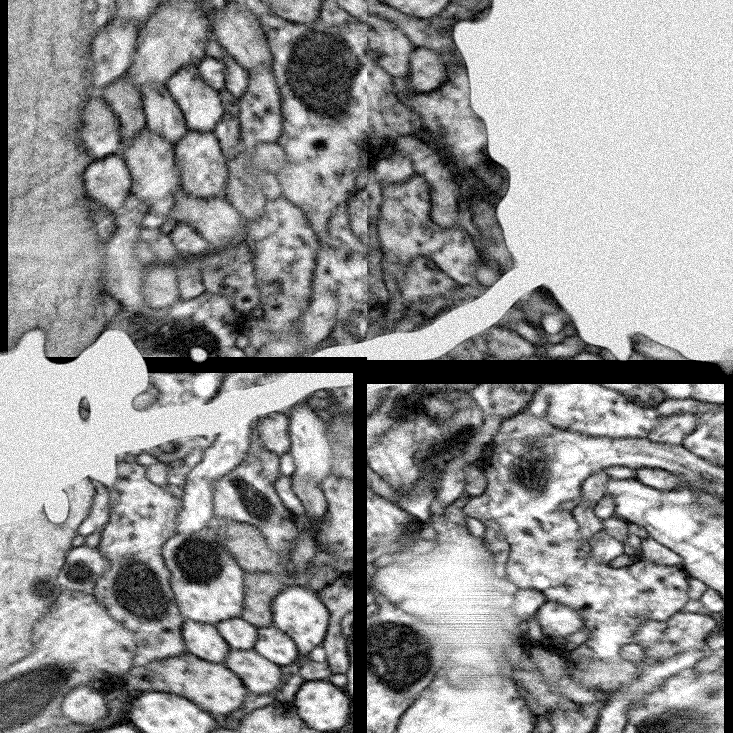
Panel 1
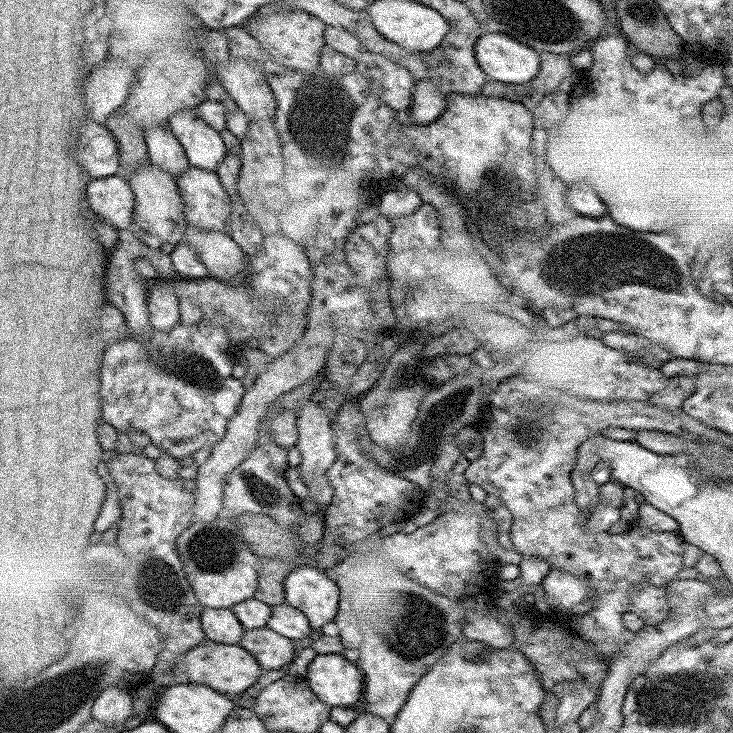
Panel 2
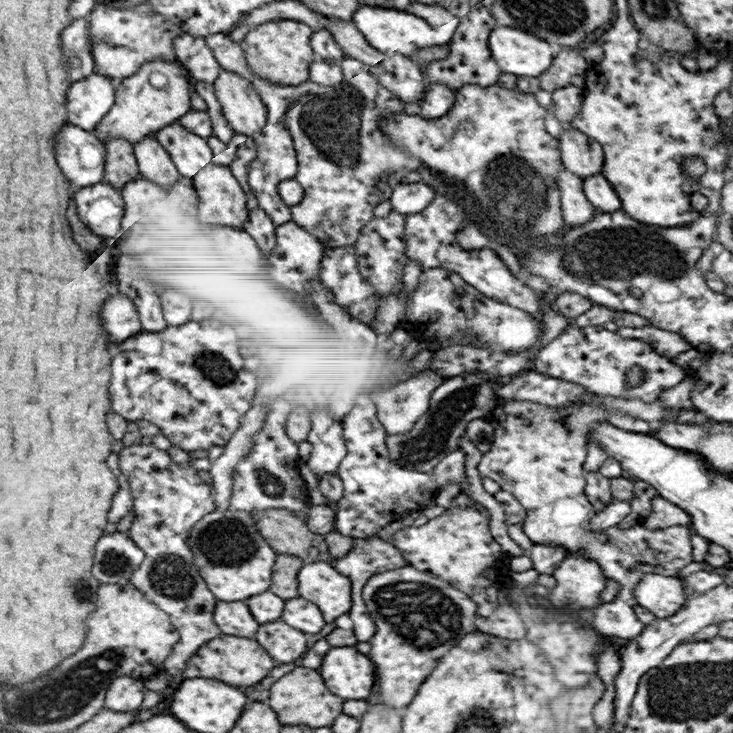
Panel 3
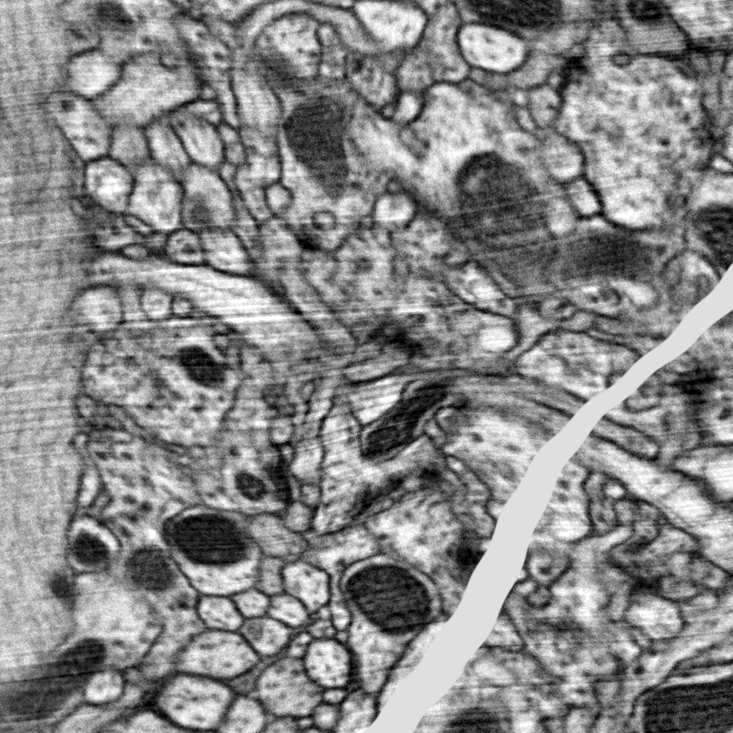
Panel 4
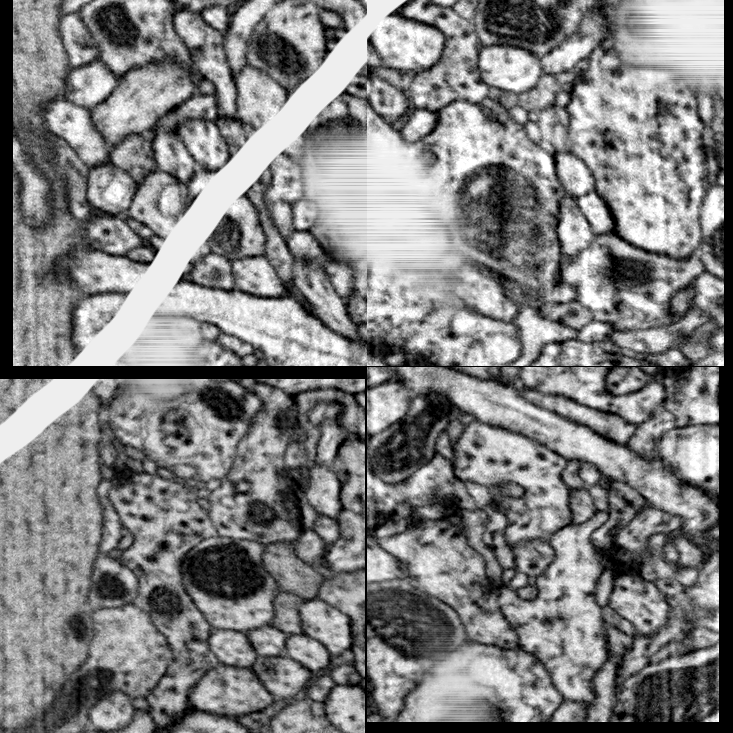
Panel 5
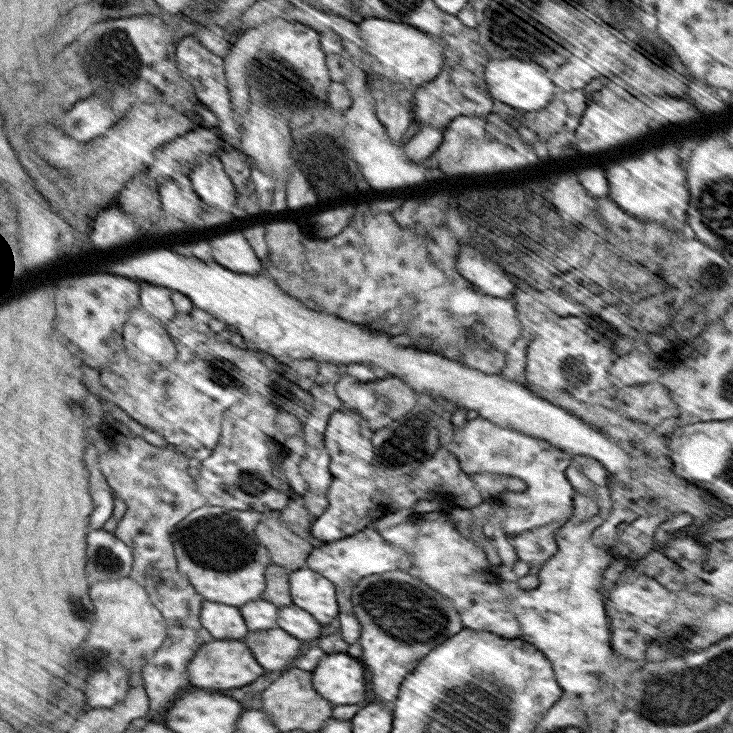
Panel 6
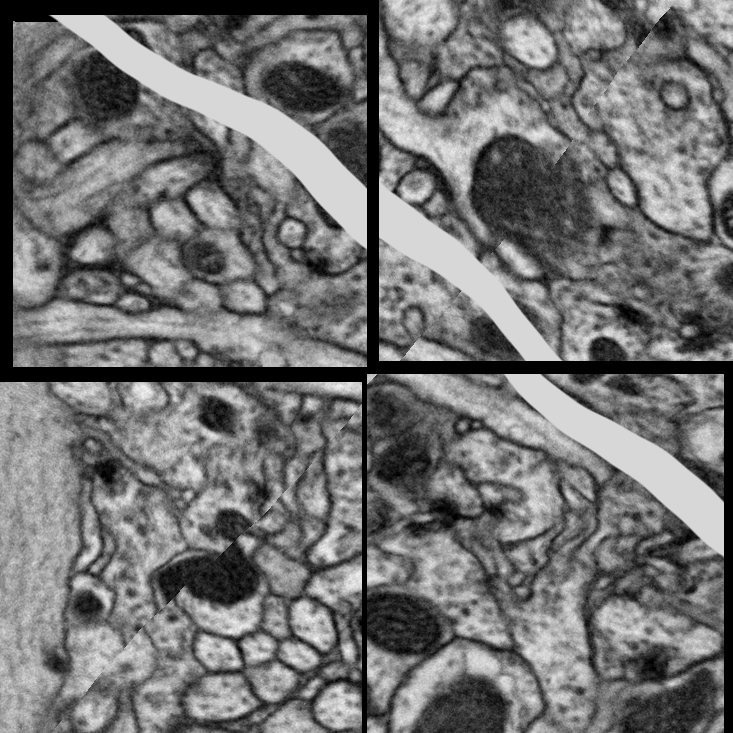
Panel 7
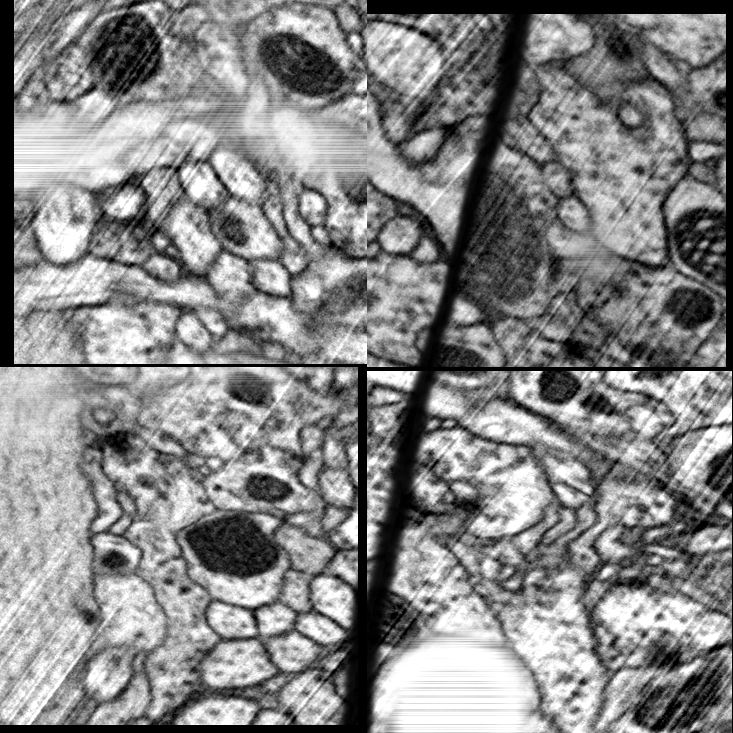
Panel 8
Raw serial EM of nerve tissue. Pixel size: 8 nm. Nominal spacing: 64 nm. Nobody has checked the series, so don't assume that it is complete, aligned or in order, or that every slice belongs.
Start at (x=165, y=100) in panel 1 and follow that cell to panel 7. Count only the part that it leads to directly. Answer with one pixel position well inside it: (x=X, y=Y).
(x=172, y=218)

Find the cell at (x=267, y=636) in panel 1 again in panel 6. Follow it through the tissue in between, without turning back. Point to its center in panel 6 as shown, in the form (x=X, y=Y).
(x=298, y=623)

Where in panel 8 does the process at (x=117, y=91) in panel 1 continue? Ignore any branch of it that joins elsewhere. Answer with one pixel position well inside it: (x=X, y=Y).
(x=163, y=192)

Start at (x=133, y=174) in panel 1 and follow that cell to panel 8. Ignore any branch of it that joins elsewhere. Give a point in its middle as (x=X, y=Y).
(x=188, y=230)

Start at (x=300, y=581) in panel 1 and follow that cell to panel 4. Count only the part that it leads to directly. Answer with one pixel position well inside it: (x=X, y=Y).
(x=269, y=582)

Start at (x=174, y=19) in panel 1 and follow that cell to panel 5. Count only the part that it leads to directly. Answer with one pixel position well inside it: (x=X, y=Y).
(x=149, y=92)

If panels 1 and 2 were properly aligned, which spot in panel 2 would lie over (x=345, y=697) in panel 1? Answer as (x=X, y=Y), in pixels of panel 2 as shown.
(x=358, y=672)

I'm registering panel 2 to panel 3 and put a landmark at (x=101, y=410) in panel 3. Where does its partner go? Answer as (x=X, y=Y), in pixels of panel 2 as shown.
(x=89, y=418)

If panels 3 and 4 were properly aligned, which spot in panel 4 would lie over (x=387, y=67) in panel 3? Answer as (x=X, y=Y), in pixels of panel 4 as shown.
(x=365, y=72)

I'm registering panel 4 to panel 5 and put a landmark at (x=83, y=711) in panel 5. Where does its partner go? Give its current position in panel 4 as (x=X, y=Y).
(x=74, y=684)

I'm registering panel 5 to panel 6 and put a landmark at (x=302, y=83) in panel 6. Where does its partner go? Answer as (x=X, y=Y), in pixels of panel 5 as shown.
(x=298, y=53)

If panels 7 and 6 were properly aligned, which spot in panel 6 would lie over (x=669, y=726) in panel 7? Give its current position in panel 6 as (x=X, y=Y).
(x=693, y=705)

